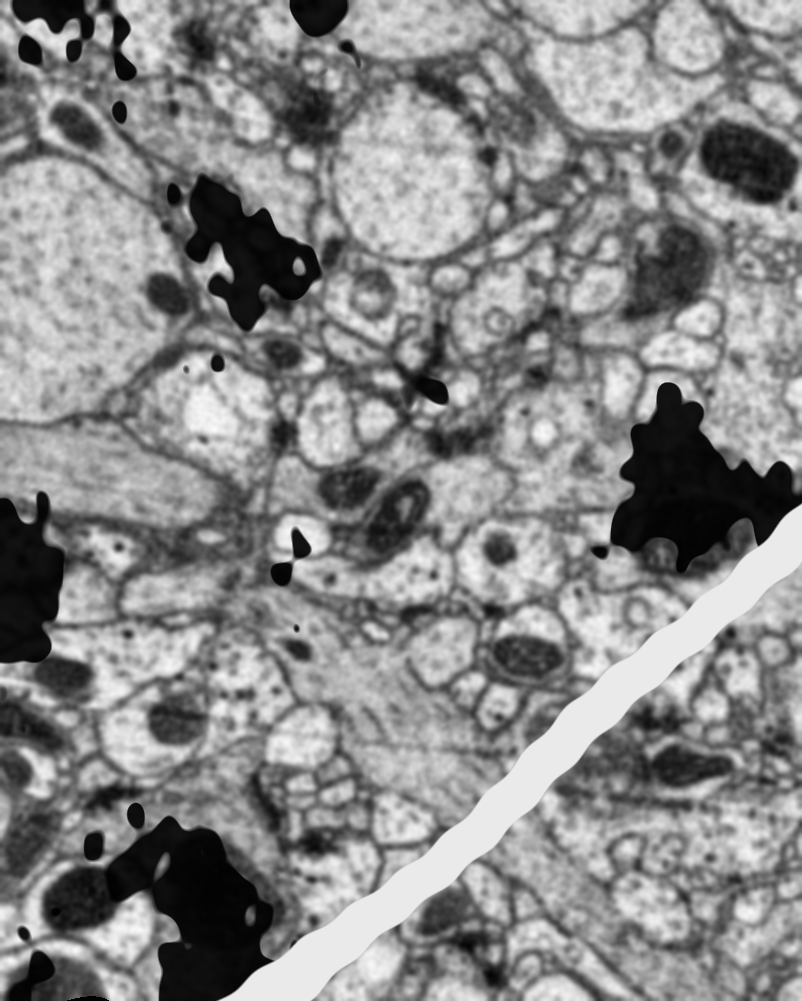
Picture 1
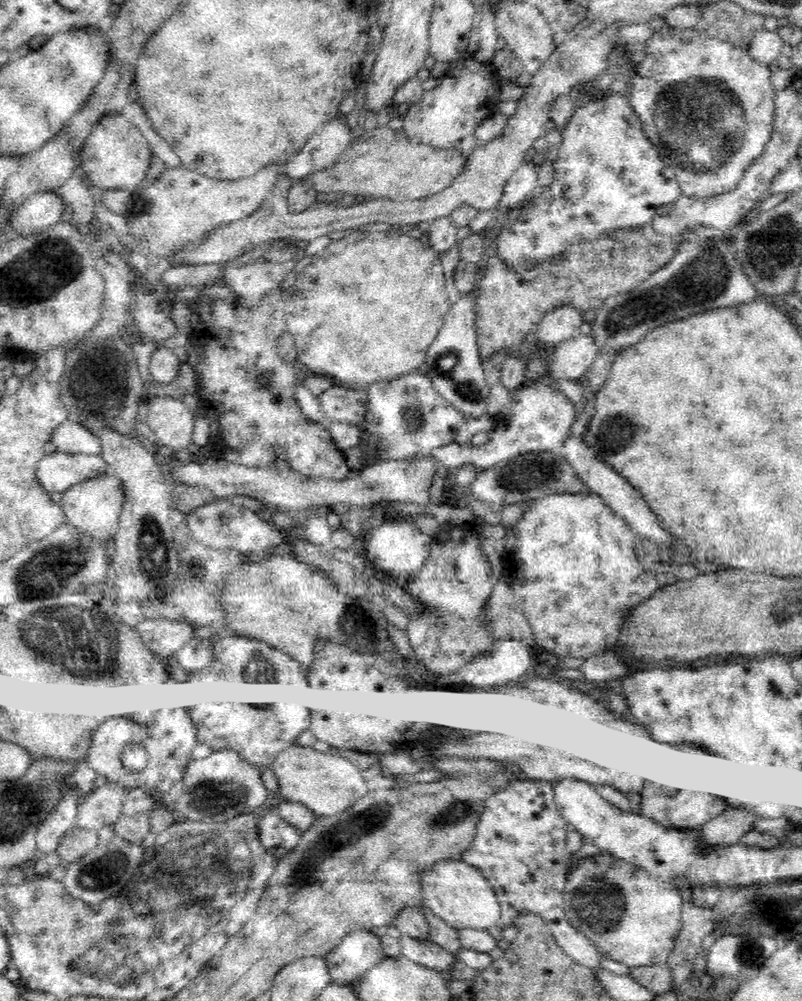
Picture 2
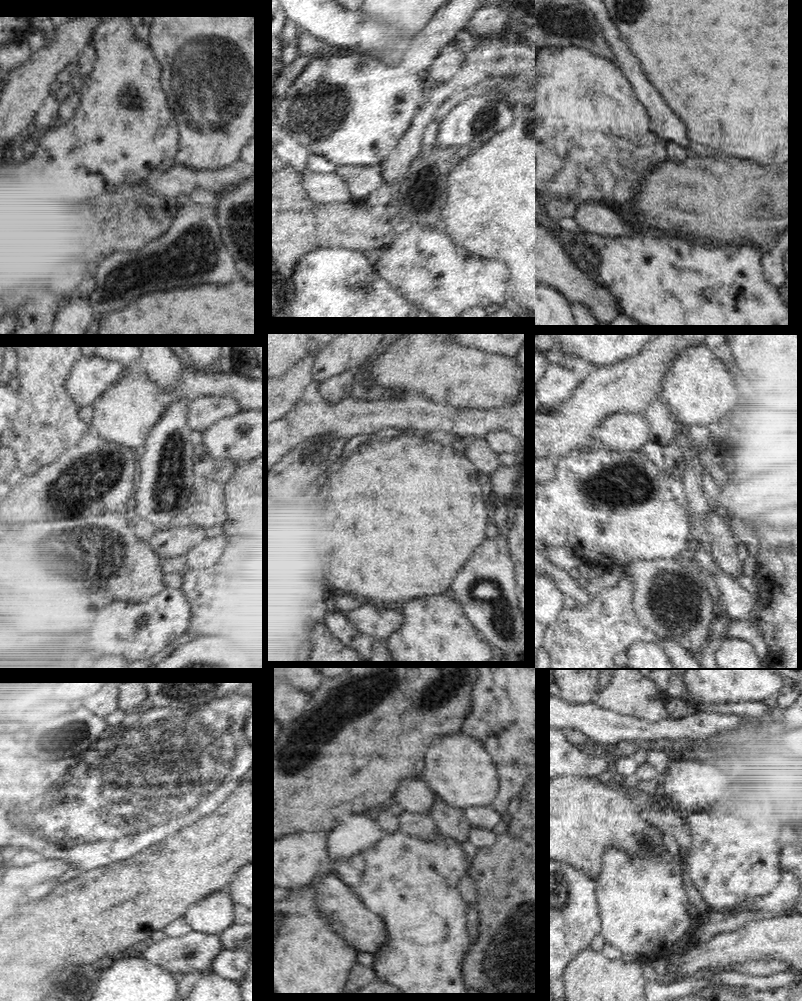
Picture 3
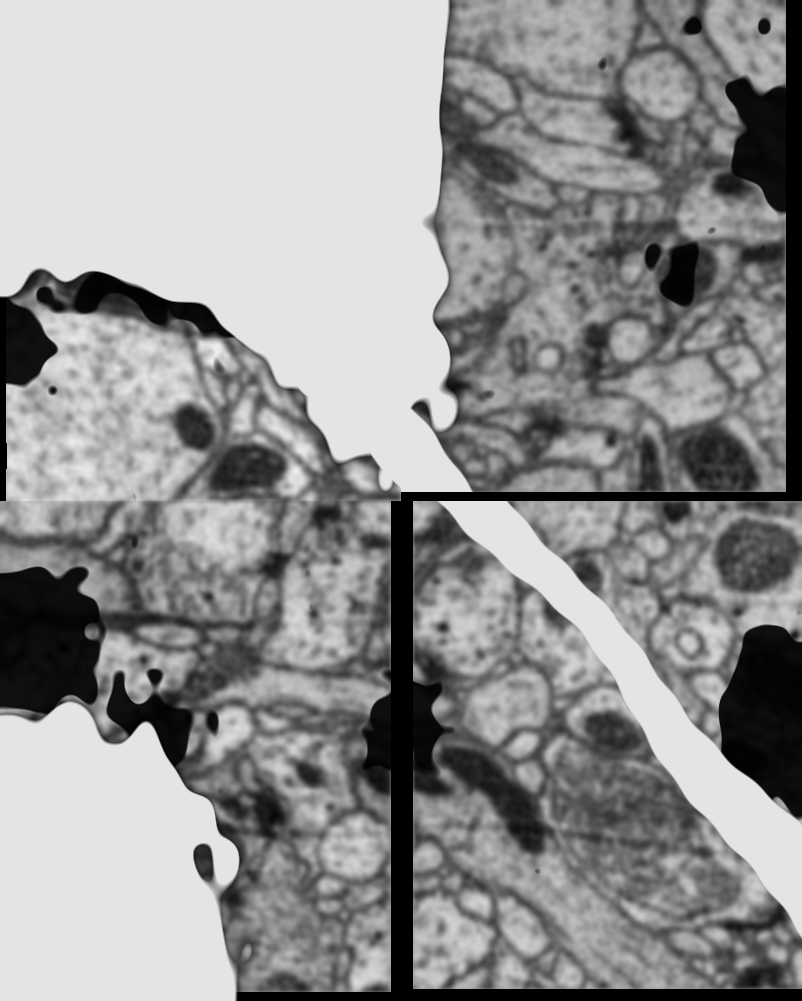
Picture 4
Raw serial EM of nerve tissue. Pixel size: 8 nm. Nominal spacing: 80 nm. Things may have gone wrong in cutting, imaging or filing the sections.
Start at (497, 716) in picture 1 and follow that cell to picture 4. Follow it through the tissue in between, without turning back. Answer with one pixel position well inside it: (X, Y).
(529, 776)

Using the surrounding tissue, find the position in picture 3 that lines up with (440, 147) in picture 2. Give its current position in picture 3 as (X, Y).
(487, 356)

